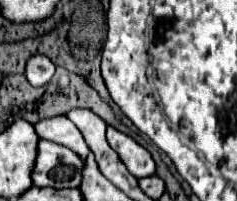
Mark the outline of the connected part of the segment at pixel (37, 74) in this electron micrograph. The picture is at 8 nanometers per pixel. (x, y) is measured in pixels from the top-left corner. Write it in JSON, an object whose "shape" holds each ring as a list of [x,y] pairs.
{"shape":[[[45,55],[32,56],[25,65],[25,77],[33,87],[43,87],[55,74],[55,64]]]}

